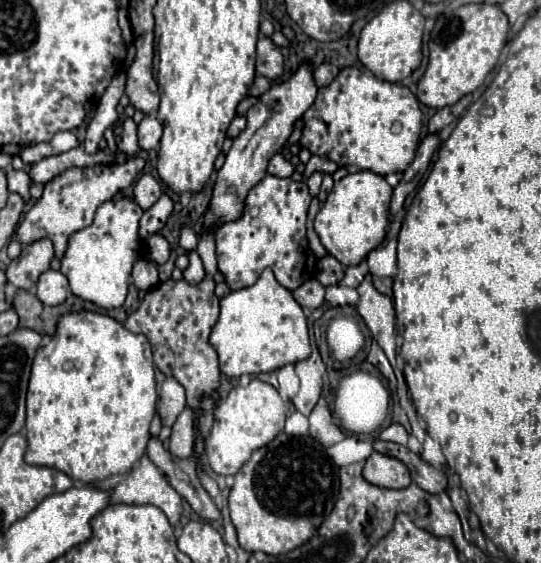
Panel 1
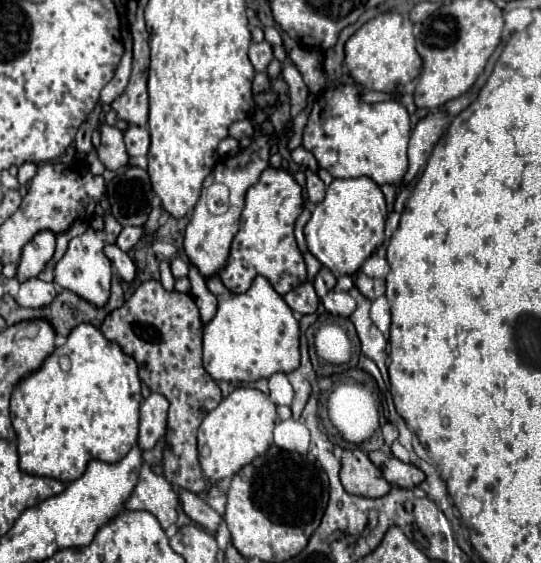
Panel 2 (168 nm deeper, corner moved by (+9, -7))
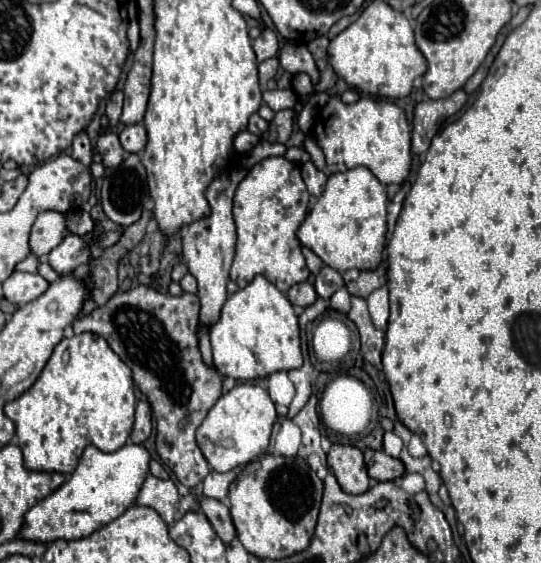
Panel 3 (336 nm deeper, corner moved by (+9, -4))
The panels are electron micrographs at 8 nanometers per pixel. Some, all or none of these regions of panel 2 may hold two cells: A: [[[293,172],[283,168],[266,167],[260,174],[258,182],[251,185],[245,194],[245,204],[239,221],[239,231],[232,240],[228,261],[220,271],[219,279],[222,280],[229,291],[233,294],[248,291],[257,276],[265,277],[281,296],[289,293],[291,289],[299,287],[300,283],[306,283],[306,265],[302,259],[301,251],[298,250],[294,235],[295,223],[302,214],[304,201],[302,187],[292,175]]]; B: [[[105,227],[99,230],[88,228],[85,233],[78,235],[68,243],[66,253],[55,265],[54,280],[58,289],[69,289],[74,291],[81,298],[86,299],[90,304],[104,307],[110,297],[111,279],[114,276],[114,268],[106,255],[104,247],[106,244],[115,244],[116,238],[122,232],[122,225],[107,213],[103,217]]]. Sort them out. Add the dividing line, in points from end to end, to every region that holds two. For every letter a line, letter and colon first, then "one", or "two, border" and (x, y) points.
A: one
B: one

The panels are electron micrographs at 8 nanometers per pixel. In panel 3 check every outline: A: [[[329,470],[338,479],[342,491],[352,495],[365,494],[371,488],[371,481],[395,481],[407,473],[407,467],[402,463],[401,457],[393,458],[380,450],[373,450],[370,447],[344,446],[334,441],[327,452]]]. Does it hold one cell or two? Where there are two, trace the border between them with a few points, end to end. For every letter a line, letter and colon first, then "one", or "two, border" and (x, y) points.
A: two, border (363, 448), (363, 460), (371, 480)

